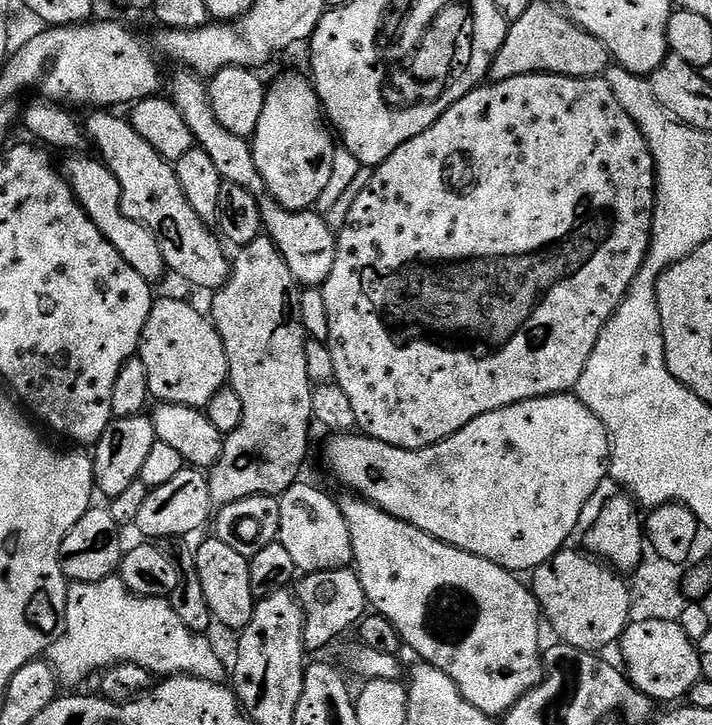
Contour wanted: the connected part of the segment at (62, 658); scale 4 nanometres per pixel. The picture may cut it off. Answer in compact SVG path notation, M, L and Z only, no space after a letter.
M119 575L107 576L102 578L102 582L73 583L69 587L62 617L62 631L48 647L46 659L57 677L68 684L80 684L91 672L99 673L113 664L137 664L160 678L193 676L206 682L223 684L226 680L226 664L224 668L223 658L216 653L215 646L208 638L207 635L191 632L179 620L178 614L174 614L167 599L136 596L120 581Z

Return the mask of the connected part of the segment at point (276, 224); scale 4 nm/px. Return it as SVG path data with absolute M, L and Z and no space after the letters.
M176 70L172 81L167 81L166 92L172 101L172 105L178 110L178 114L186 120L186 126L190 126L190 134L193 141L203 152L210 156L211 161L218 170L221 181L229 184L237 184L259 198L260 223L268 239L278 246L286 266L290 266L290 274L294 274L297 284L301 286L320 286L330 274L330 270L336 261L336 237L337 233L316 213L316 210L303 212L291 212L280 207L271 196L265 194L264 183L258 174L258 170L252 161L252 146L245 137L238 134L230 134L214 118L214 110L208 101L208 90L205 81L195 72Z

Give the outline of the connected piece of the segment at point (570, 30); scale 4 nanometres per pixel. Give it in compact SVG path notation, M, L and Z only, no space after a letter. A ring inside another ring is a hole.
M533 2L522 18L509 23L506 42L502 42L502 50L498 50L494 58L490 76L497 81L545 72L555 76L590 78L600 76L609 64L606 46L602 46L598 38L583 32L559 7Z

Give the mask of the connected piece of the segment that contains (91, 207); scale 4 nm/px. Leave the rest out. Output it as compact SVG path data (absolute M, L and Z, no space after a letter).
M84 154L69 155L65 159L69 160L62 164L62 175L72 187L76 201L86 212L90 222L94 222L94 226L98 226L98 230L110 242L110 246L114 246L114 250L118 250L118 254L122 254L122 258L126 258L126 263L134 266L134 270L138 270L138 274L142 274L142 278L146 278L150 282L162 279L164 272L166 273L162 250L158 250L158 242L154 238L154 234L150 234L150 230L146 230L146 226L124 216L120 205L118 178L114 178L112 171L99 159L91 160L88 156L80 155Z

